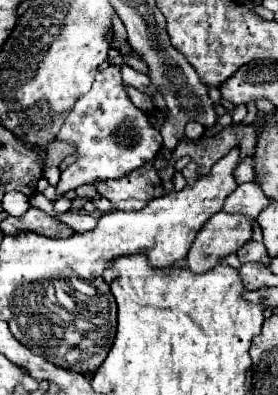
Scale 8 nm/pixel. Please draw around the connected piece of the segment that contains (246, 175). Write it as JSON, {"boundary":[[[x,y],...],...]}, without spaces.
{"boundary":[[[247,156],[242,160],[242,164],[238,166],[238,170],[234,170],[236,174],[236,182],[242,184],[242,182],[252,182],[254,179],[254,160],[252,156]]]}

